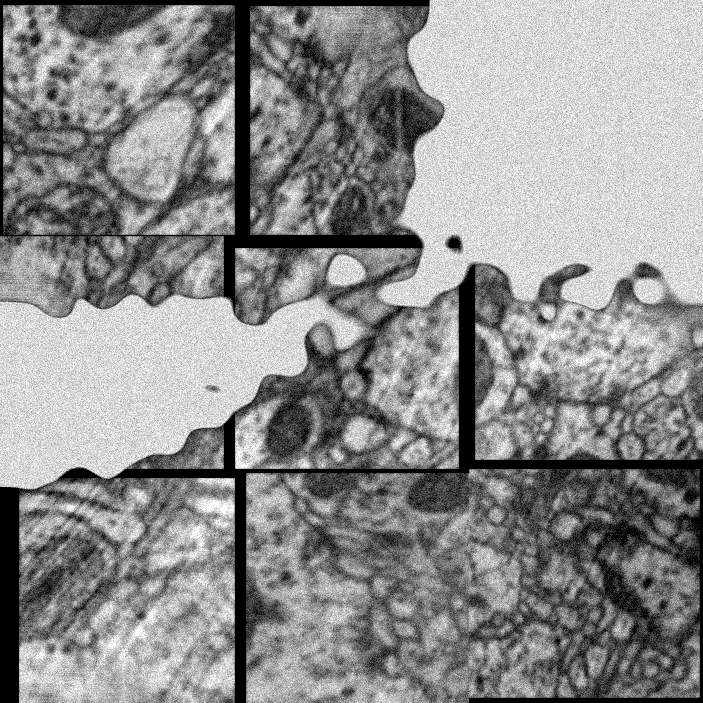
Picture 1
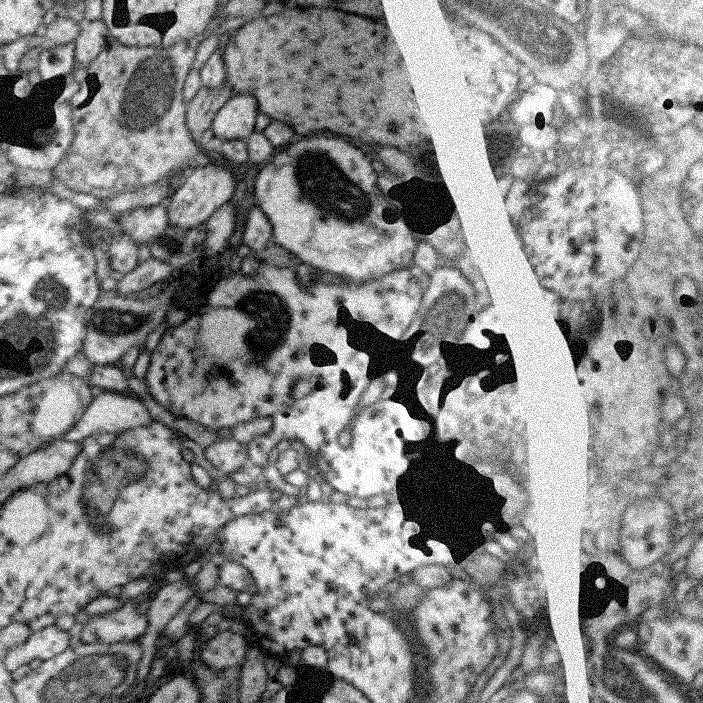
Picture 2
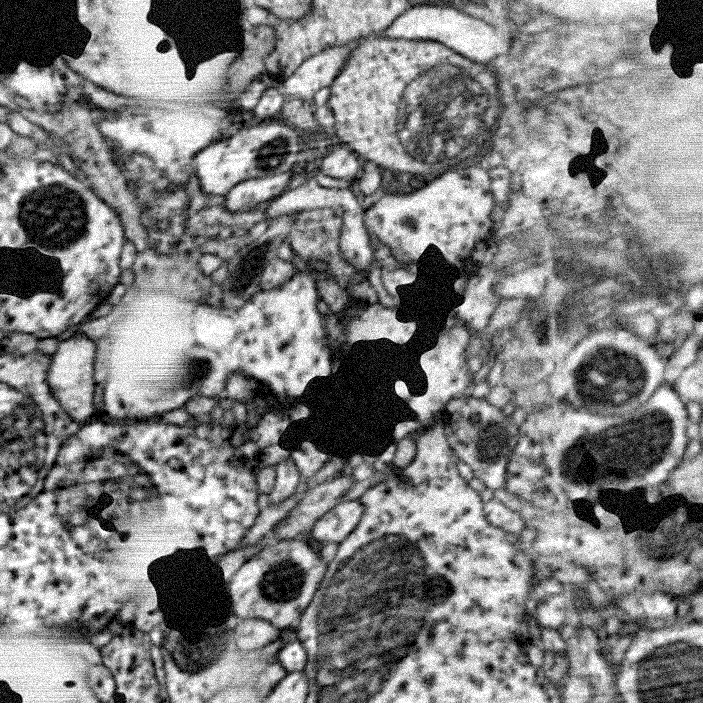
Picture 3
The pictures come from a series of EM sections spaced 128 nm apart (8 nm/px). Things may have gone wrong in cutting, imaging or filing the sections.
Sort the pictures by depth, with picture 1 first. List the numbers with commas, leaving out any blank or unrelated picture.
1, 3, 2

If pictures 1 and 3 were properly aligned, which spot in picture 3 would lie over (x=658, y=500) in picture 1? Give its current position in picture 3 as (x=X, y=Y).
(x=386, y=259)

